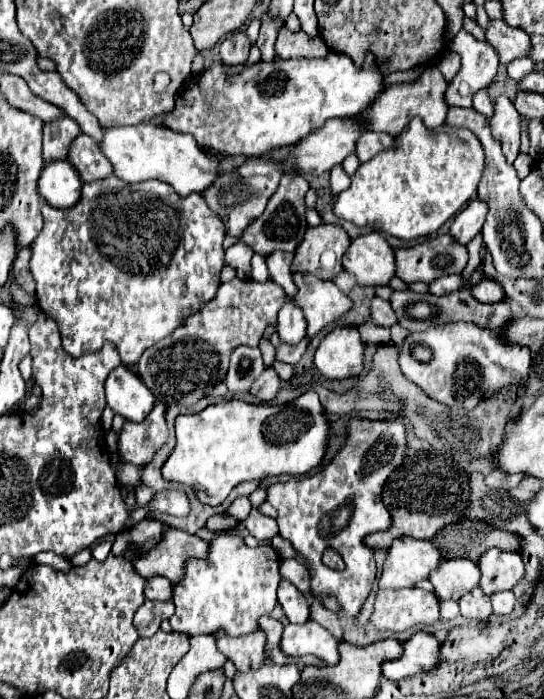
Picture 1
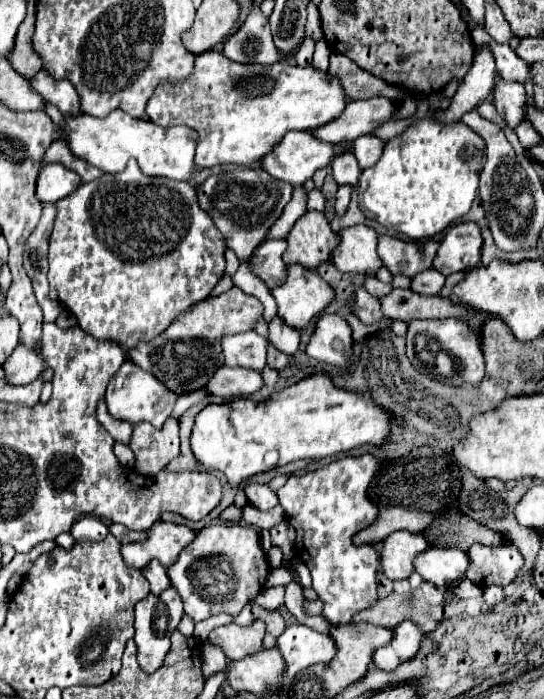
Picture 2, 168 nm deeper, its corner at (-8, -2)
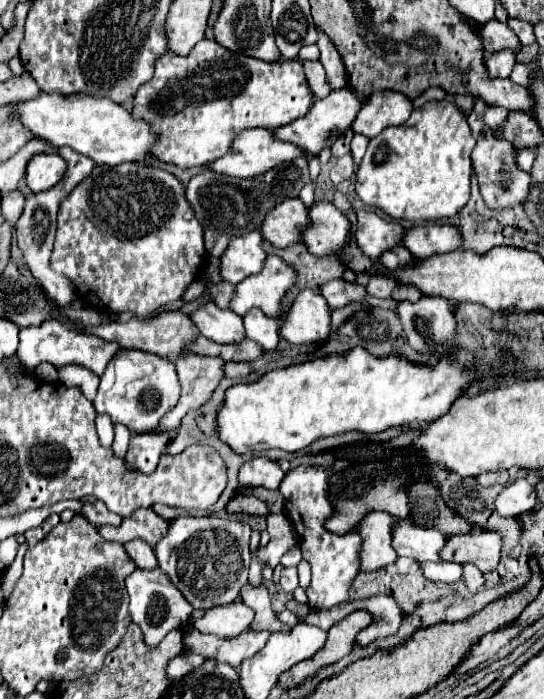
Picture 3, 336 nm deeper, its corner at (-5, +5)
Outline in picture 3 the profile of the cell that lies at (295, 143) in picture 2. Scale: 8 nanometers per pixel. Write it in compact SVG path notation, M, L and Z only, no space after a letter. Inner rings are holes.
M250 129L250 131L242 131L242 135L236 135L234 143L230 145L230 151L222 159L208 163L208 169L212 169L218 175L252 179L252 177L258 177L258 175L270 171L272 167L276 167L280 163L294 161L296 157L302 157L302 155L306 155L306 153L300 147L276 139L272 135L272 131L268 131L268 129Z

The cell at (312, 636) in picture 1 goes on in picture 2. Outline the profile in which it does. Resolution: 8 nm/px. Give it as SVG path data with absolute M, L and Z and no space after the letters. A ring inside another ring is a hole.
M287 626L279 636L279 652L287 664L287 678L313 666L331 662L335 656L335 642L329 634L319 634L307 626Z

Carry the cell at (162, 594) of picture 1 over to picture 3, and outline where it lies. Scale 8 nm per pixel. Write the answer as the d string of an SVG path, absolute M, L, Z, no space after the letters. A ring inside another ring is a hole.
M132 539L130 543L124 545L124 551L130 555L130 559L142 567L142 569L154 569L156 567L156 555L148 543L142 539Z

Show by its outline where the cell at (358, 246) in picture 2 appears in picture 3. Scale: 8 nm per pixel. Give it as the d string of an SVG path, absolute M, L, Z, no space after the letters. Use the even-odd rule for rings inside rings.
M314 201L310 223L302 229L302 243L312 255L336 255L346 243L350 223L330 201Z

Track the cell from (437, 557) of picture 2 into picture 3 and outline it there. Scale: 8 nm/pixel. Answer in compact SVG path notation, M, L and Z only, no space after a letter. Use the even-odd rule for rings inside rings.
M396 519L392 525L392 547L400 557L410 557L418 563L440 561L438 551L446 537L440 531L412 525L410 519Z

